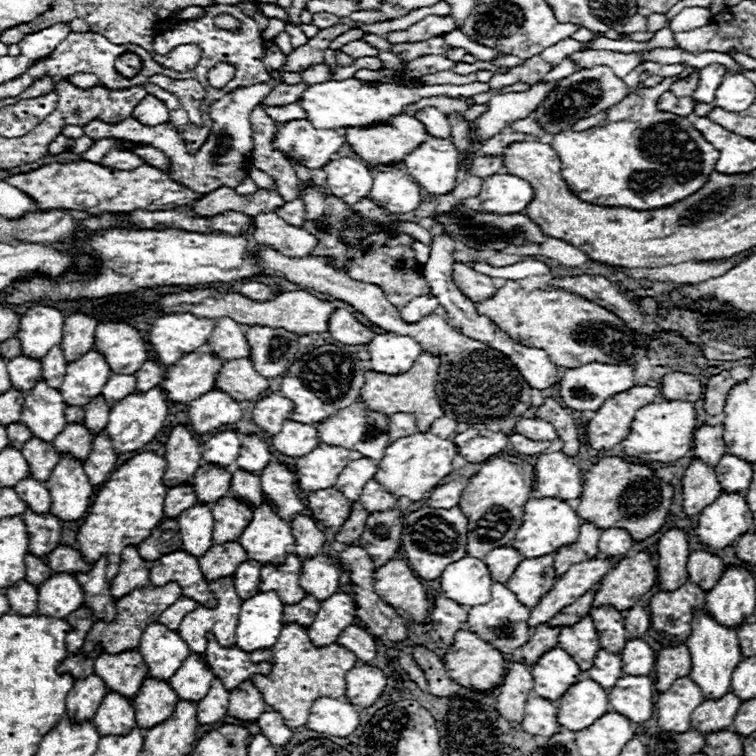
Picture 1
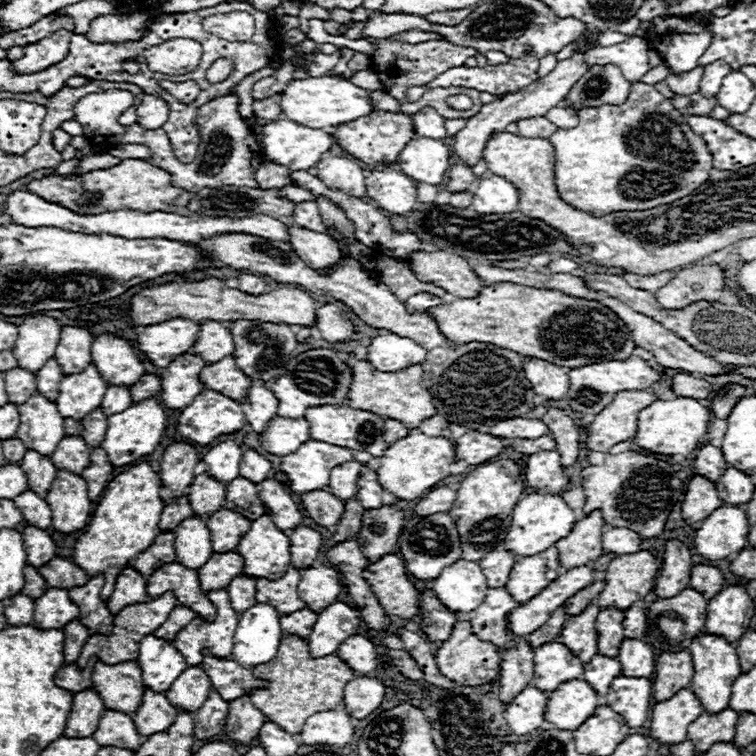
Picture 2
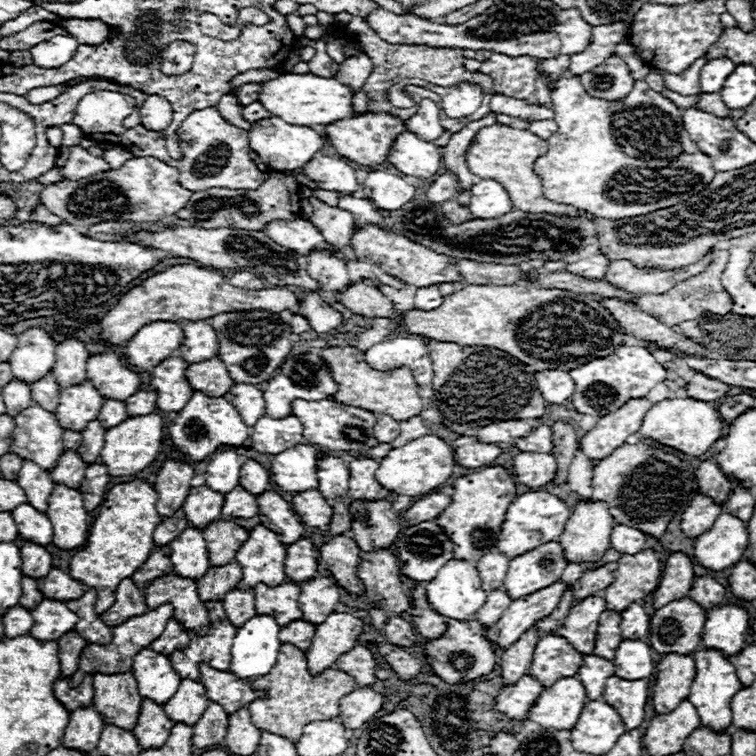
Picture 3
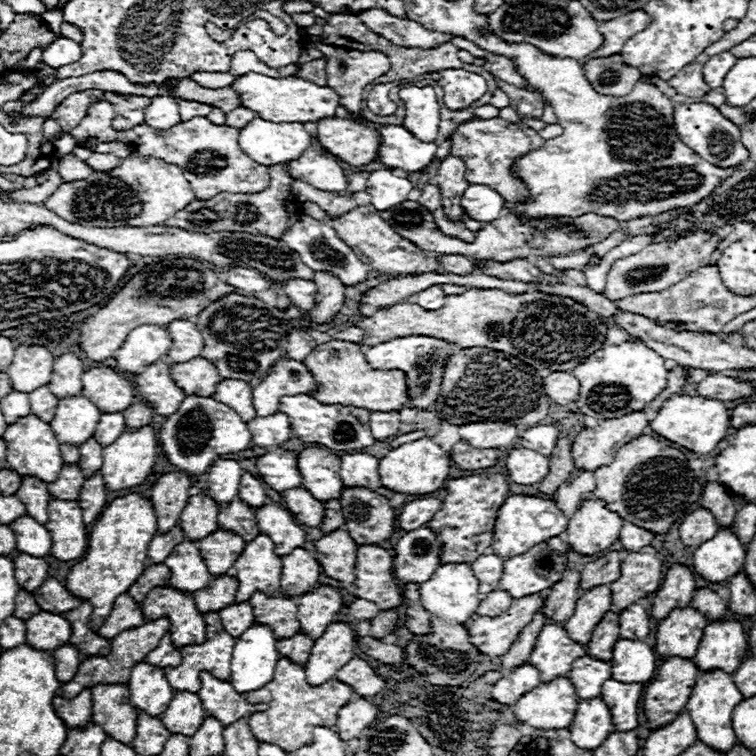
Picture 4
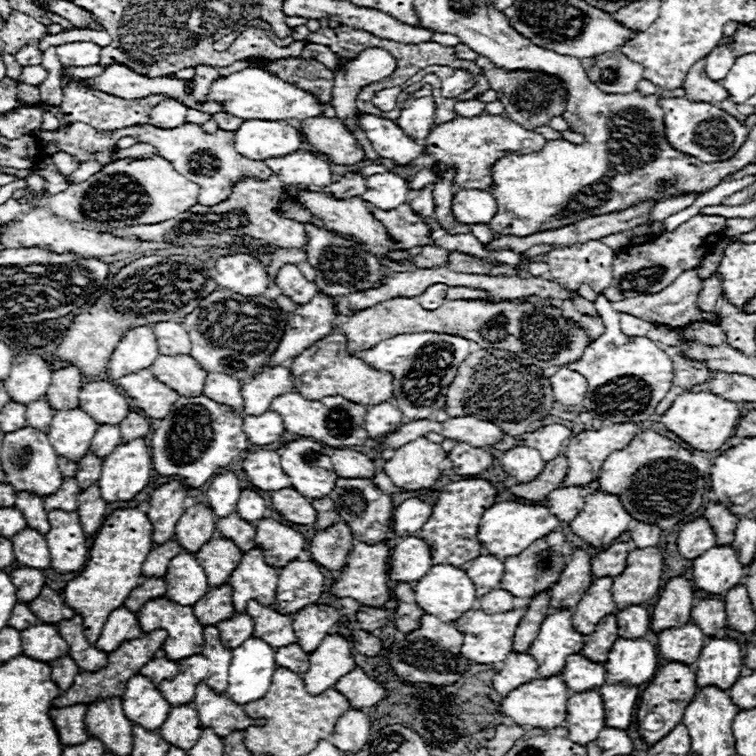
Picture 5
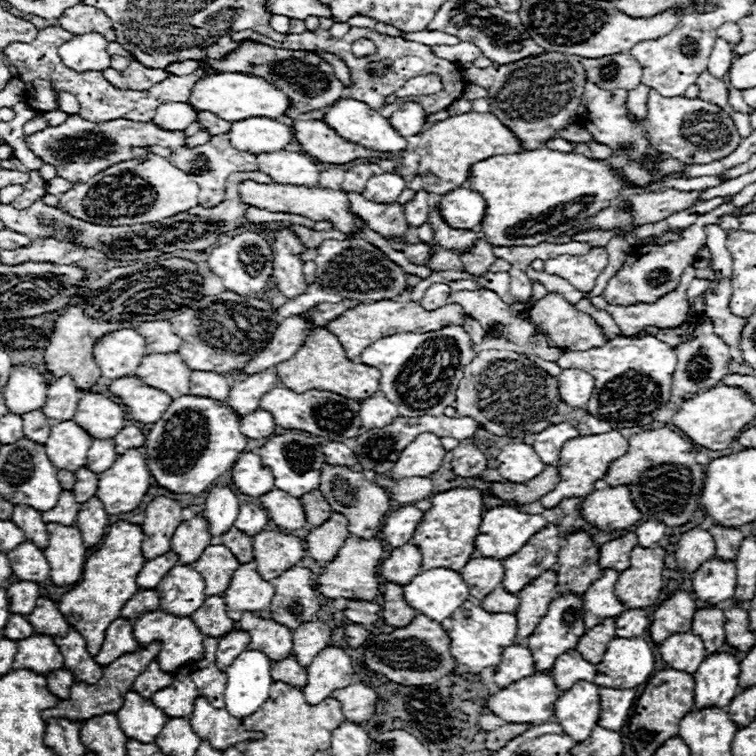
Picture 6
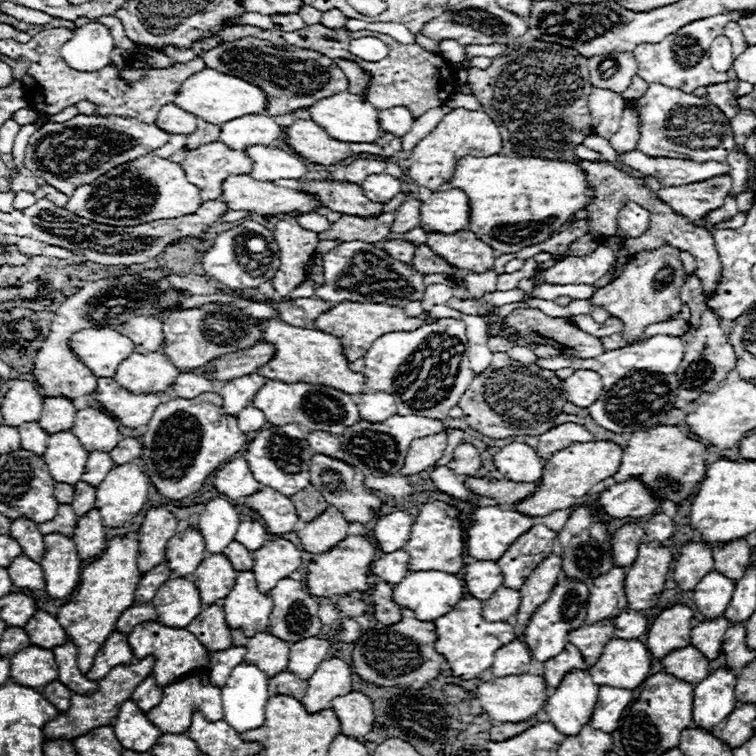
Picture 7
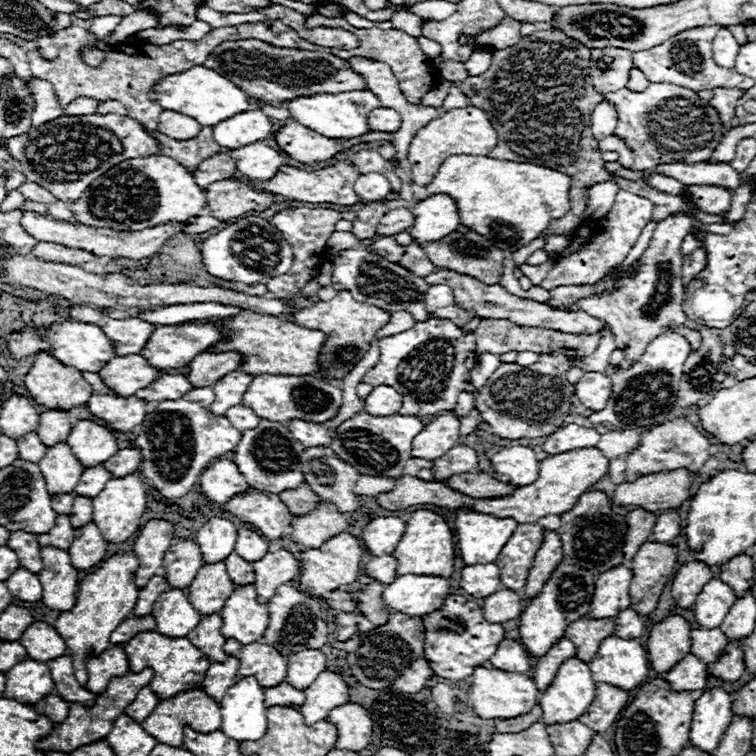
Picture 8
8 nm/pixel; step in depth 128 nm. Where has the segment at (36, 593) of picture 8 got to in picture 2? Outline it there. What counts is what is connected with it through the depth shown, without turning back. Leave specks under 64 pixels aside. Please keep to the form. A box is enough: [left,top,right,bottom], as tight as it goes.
[14,490,52,528]

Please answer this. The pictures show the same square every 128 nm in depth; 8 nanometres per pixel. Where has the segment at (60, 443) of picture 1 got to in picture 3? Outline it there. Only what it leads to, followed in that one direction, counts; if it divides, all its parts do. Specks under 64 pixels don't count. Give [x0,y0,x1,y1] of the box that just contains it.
[50,450,86,488]

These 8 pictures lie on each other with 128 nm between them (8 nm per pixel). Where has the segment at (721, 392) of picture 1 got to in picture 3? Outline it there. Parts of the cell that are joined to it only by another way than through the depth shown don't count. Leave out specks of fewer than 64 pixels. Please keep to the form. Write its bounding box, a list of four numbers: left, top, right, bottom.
[718,394,754,422]

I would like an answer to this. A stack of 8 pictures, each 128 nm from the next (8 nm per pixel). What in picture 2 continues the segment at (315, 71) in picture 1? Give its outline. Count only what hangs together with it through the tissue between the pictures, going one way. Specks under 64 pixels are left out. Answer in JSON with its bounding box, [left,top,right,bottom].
[326,48,356,78]

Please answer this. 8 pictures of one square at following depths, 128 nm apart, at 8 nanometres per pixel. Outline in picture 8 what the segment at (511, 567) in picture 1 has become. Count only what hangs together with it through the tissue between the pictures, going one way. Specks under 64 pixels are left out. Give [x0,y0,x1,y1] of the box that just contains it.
[460,564,502,598]

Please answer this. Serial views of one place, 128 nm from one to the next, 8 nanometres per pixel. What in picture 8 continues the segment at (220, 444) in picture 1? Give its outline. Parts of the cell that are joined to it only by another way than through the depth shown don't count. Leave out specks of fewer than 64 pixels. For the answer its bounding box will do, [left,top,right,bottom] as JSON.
[196,516,236,562]

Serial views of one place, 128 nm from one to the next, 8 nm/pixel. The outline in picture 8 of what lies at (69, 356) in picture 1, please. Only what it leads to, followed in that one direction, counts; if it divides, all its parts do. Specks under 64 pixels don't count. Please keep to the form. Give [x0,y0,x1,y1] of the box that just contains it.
[38,408,72,446]

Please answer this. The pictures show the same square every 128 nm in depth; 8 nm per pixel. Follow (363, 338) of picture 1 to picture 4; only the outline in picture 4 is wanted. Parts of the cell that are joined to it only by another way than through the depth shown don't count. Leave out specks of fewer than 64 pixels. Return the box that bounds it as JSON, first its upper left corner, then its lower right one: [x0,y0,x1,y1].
[282,280,318,312]

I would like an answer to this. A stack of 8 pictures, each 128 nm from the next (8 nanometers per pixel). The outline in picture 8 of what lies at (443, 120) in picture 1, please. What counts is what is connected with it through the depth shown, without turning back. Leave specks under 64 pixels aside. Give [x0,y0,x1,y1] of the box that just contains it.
[370,108,402,132]

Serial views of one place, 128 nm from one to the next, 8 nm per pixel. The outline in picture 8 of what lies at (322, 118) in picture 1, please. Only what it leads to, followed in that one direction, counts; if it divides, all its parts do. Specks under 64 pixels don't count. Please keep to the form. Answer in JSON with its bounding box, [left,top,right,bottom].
[152,66,250,126]

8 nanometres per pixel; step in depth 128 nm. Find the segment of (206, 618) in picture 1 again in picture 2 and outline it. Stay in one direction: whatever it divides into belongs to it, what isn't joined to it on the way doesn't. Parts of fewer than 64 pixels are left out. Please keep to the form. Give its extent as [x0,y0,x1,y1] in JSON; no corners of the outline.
[174,588,238,666]

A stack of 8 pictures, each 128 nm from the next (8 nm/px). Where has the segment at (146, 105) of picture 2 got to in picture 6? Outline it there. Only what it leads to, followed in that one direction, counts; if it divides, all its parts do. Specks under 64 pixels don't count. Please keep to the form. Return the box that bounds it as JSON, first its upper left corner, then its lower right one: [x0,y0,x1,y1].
[154,102,196,130]

